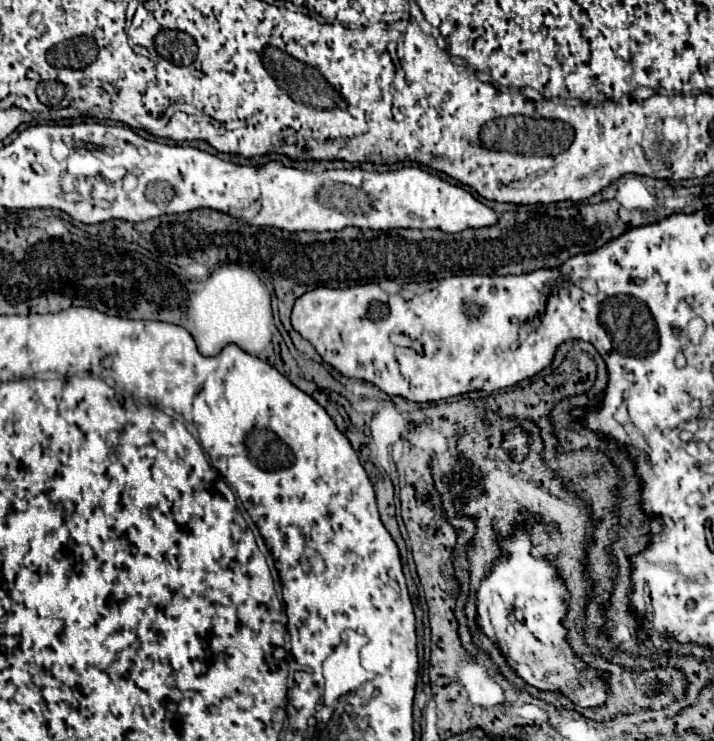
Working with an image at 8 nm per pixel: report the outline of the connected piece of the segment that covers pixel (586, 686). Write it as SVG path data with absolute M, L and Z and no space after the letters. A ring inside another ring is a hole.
M517 531L511 539L499 541L505 557L501 557L493 571L483 579L479 587L479 625L481 629L503 649L509 663L517 669L527 683L537 689L563 691L577 707L593 707L603 701L603 681L595 669L585 669L585 663L577 661L571 655L571 649L565 645L565 631L561 627L561 617L565 615L567 589L561 579L555 577L555 569L541 559L529 555L529 533ZM503 601L513 609L511 623L507 627L507 639L503 643L495 637L495 629L489 621L489 603Z

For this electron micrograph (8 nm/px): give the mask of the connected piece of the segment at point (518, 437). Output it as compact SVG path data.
M519 427L517 429L511 429L509 435L503 439L503 447L513 449L515 459L521 461L527 455L527 431L523 431Z

